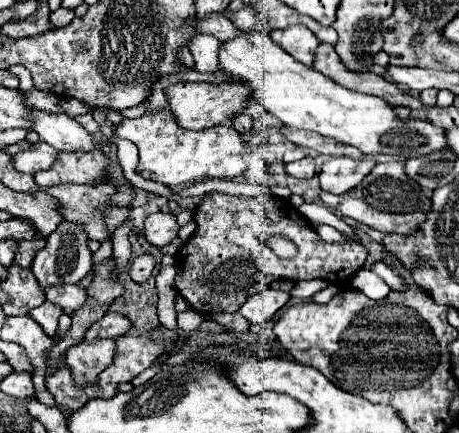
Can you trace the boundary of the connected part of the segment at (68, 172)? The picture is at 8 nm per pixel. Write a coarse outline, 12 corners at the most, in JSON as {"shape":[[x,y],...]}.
{"shape":[[101,150],[59,152],[49,170],[33,174],[39,186],[93,184],[107,170]]}

